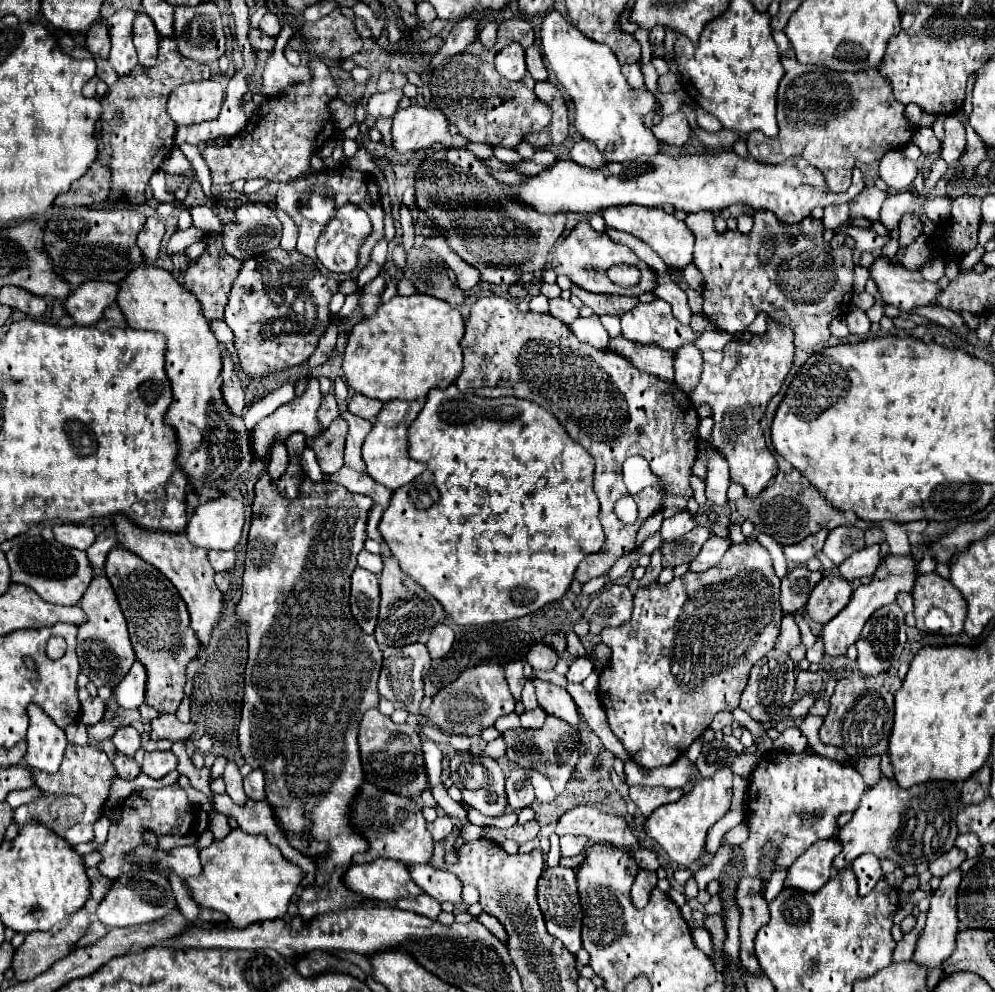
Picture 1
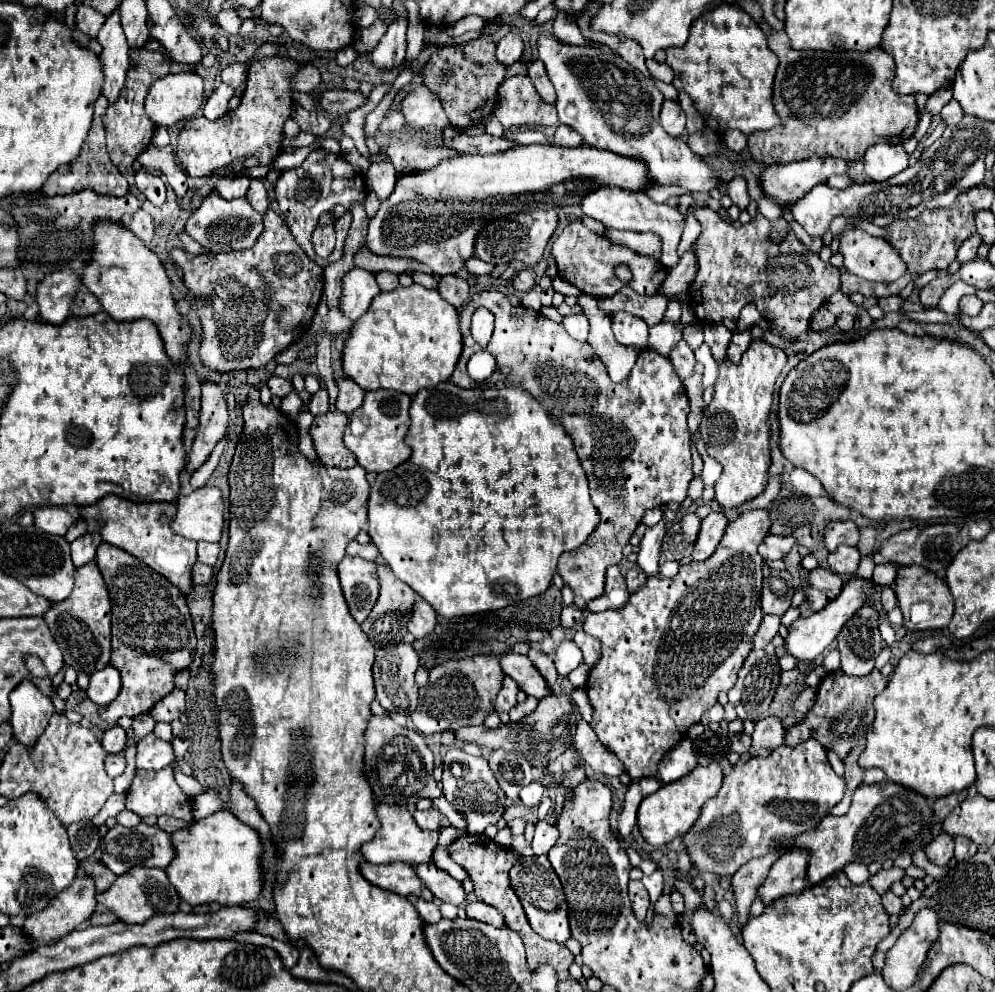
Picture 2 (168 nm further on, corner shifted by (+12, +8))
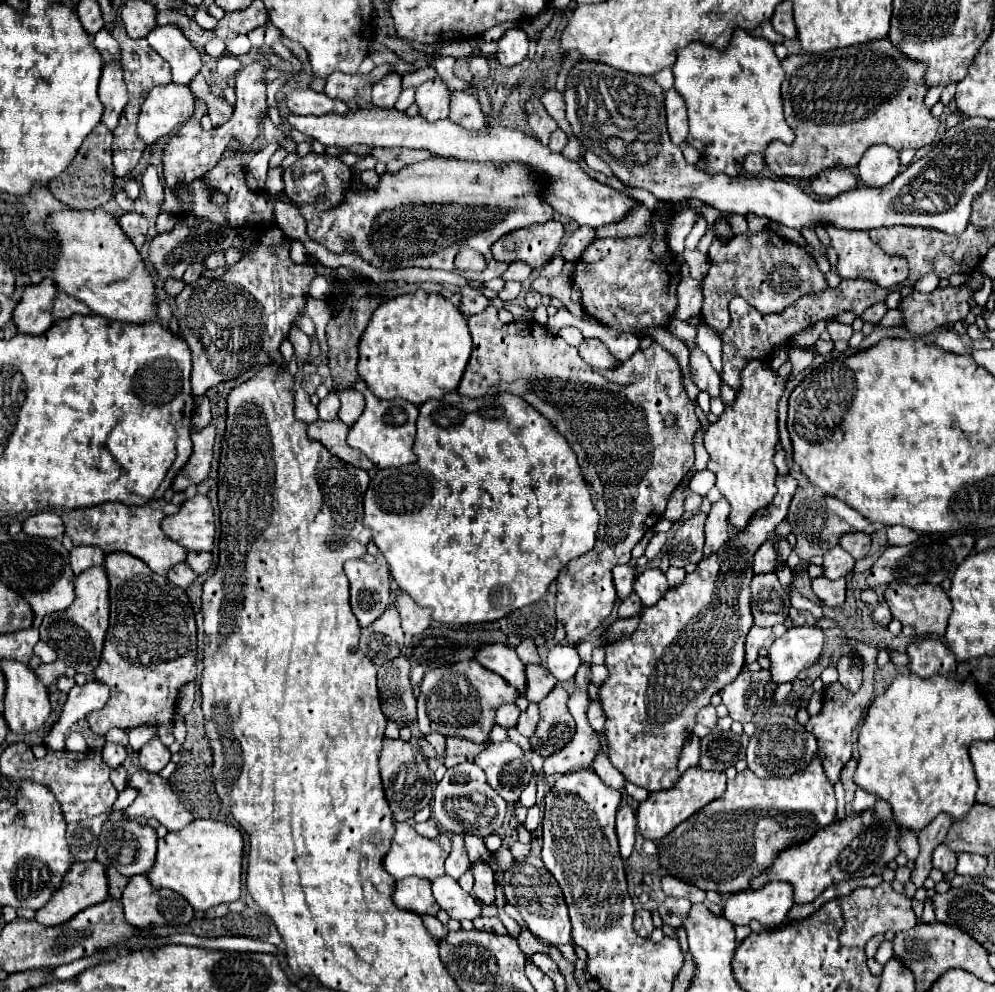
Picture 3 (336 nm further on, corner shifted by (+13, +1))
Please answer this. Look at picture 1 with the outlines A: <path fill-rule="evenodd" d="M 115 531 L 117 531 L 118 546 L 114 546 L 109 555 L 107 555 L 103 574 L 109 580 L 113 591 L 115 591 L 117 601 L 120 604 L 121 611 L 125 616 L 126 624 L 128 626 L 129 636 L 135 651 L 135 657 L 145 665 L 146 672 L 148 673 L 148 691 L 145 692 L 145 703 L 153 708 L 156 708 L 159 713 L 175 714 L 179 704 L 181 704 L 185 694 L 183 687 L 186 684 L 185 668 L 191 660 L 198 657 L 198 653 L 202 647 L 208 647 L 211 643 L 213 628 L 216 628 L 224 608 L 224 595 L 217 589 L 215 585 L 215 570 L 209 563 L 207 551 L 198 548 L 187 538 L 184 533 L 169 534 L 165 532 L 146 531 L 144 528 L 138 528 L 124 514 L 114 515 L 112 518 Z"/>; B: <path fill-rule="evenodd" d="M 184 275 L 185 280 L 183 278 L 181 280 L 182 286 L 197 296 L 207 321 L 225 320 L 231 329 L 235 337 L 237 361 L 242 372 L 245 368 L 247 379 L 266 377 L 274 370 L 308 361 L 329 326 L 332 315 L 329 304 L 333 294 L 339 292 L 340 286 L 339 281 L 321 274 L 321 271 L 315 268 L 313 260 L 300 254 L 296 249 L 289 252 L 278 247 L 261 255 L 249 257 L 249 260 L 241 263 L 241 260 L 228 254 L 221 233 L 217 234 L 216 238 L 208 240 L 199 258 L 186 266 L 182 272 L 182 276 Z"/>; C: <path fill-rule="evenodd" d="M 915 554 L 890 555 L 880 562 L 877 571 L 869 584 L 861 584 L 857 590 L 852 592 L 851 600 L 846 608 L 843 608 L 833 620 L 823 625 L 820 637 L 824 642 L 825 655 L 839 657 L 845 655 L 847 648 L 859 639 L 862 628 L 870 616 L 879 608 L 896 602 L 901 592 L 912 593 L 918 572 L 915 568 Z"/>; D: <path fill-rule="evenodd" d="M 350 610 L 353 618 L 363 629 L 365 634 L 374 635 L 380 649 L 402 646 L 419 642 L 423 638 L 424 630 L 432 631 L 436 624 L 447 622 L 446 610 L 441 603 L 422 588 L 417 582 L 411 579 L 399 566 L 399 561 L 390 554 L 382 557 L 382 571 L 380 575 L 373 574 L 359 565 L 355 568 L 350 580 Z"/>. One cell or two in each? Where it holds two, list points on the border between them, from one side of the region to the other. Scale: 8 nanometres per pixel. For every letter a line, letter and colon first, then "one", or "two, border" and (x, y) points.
A: two, border (119, 544), (134, 551), (154, 565), (176, 589), (184, 601), (190, 627), (201, 647)
B: two, border (242, 263), (228, 291), (228, 301), (224, 307), (224, 319)
C: one
D: two, border (379, 575), (379, 600), (374, 634)

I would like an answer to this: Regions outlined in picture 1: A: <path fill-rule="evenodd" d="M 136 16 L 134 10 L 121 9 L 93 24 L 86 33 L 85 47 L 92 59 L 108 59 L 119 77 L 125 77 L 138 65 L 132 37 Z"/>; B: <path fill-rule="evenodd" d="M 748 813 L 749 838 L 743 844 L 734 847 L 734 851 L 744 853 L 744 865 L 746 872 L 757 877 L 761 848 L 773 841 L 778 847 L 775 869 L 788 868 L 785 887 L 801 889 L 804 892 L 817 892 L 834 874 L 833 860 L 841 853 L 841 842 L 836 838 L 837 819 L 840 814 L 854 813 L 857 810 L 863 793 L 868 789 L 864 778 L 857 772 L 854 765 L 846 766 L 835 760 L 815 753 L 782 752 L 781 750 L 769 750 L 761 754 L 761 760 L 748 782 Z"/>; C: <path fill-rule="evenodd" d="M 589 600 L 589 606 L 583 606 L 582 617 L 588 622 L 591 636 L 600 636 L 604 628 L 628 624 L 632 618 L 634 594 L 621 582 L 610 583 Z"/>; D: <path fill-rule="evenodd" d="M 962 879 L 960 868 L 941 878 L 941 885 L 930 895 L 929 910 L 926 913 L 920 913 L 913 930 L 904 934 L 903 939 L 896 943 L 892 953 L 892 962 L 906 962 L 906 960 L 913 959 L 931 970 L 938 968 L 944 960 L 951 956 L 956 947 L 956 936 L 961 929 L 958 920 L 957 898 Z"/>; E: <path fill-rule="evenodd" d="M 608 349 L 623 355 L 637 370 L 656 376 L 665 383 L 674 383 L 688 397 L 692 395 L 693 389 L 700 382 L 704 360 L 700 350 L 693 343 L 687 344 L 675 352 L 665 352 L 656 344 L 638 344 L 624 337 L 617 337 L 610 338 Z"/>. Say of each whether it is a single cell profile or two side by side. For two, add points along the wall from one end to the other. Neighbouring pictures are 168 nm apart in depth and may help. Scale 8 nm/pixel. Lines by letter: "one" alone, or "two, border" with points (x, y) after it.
A: two, border (103, 20), (109, 37), (108, 58)
B: two, border (834, 833), (831, 837), (819, 839), (812, 843), (790, 864), (790, 867)
C: one
D: two, border (926, 913), (925, 923), (916, 941), (912, 958)
E: two, border (676, 351), (674, 367), (674, 382)

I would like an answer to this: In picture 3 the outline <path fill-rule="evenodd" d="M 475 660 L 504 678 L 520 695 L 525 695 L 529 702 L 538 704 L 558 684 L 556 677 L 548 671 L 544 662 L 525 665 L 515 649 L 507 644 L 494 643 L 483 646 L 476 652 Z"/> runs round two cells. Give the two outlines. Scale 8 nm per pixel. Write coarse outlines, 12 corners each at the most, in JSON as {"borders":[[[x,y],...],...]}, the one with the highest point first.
{"borders":[[[503,643],[483,646],[475,660],[525,695],[526,665]],[[544,662],[526,665],[525,696],[538,704],[558,684]]]}

